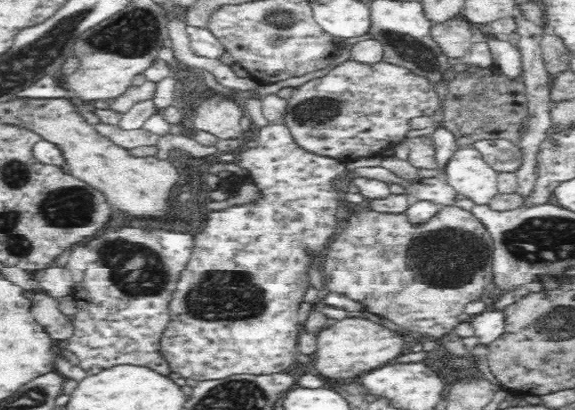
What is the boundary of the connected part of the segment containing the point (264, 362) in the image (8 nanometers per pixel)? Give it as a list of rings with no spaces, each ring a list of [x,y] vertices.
[[[278,121],[276,123],[268,124],[266,127],[263,127],[257,131],[255,131],[256,139],[260,141],[259,145],[255,148],[249,149],[248,151],[242,152],[242,153],[236,153],[233,158],[235,159],[236,163],[246,169],[248,171],[248,176],[243,177],[236,177],[233,175],[228,181],[224,181],[223,189],[225,188],[225,183],[229,182],[230,180],[233,180],[234,178],[238,178],[238,180],[242,180],[242,183],[244,180],[250,180],[254,184],[256,184],[260,190],[262,190],[262,194],[264,194],[264,197],[262,197],[261,200],[258,200],[255,204],[248,204],[248,205],[239,205],[236,207],[230,207],[230,209],[224,209],[224,211],[211,211],[206,219],[206,227],[204,227],[204,231],[202,233],[198,233],[196,237],[194,237],[194,245],[192,245],[192,255],[190,256],[187,268],[185,269],[184,273],[182,273],[181,278],[178,280],[178,293],[174,296],[174,303],[170,303],[169,311],[170,311],[170,321],[168,322],[168,325],[166,326],[166,329],[161,333],[161,337],[158,341],[158,349],[156,349],[156,352],[158,352],[158,357],[162,358],[162,361],[166,363],[166,365],[171,369],[172,372],[178,373],[178,375],[181,375],[181,377],[184,377],[185,379],[194,379],[197,382],[202,381],[208,381],[208,380],[217,380],[217,379],[224,379],[225,377],[228,377],[229,375],[242,375],[244,374],[250,374],[250,375],[270,375],[273,373],[278,373],[280,371],[289,370],[295,365],[296,356],[300,353],[299,347],[296,347],[299,342],[299,333],[298,327],[300,324],[298,324],[298,311],[300,311],[300,303],[302,303],[302,295],[304,294],[304,287],[307,286],[306,283],[308,283],[308,277],[307,277],[307,268],[308,268],[308,257],[306,257],[306,253],[304,253],[304,247],[308,247],[308,251],[312,251],[314,254],[317,254],[319,256],[322,256],[323,252],[327,248],[327,239],[334,233],[334,230],[336,228],[336,209],[338,209],[340,199],[340,192],[336,191],[335,188],[330,184],[330,182],[334,179],[334,177],[338,177],[340,173],[344,173],[346,171],[346,167],[344,167],[344,163],[342,163],[338,159],[334,159],[331,157],[326,157],[323,155],[315,154],[314,152],[306,151],[303,147],[300,147],[297,144],[297,141],[294,139],[294,136],[291,134],[290,128],[287,126],[287,124],[284,121]]]

